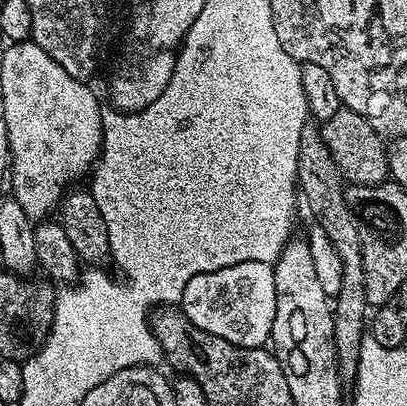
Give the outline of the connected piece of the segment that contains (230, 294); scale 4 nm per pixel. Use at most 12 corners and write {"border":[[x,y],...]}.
{"border":[[272,264],[189,279],[179,308],[234,346],[262,348],[276,317]]}

